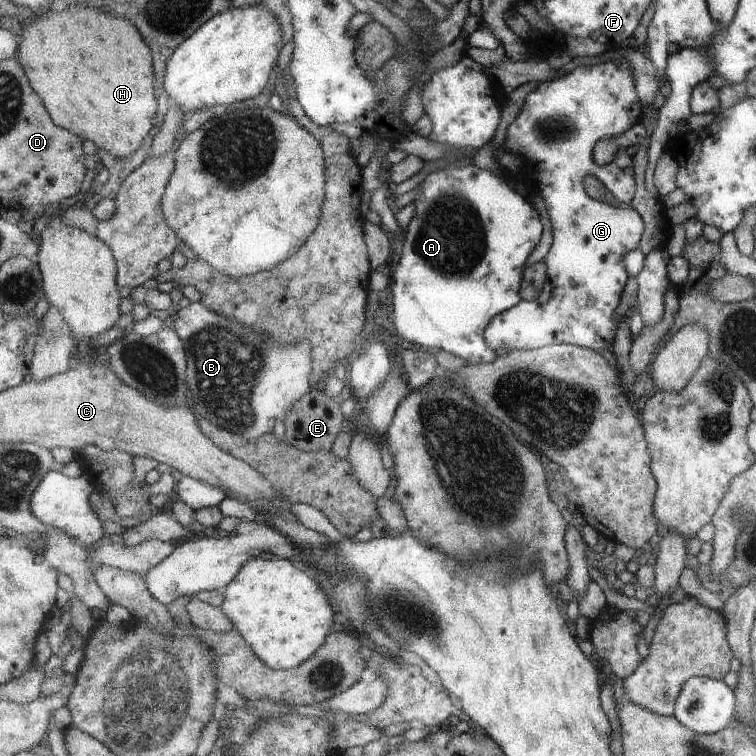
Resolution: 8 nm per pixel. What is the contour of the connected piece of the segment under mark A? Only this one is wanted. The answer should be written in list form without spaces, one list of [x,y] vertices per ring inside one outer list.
[[[470,160],[452,161],[450,163],[437,166],[436,169],[423,179],[417,179],[420,188],[416,194],[416,216],[415,220],[406,230],[407,241],[405,242],[402,258],[397,267],[392,280],[393,303],[395,307],[395,330],[400,334],[400,338],[410,340],[410,344],[414,344],[416,348],[428,351],[447,351],[455,356],[464,358],[472,365],[482,364],[482,362],[496,362],[498,352],[494,350],[494,346],[490,346],[490,342],[486,340],[486,332],[495,317],[506,313],[508,310],[515,308],[524,301],[520,290],[522,290],[522,282],[524,279],[524,270],[528,267],[528,260],[532,256],[532,252],[538,248],[538,244],[542,242],[544,236],[544,222],[540,218],[538,210],[535,206],[520,192],[517,192],[515,186],[510,184],[511,175],[506,175],[503,171],[500,175],[494,174],[490,170],[484,170],[473,164]]]

